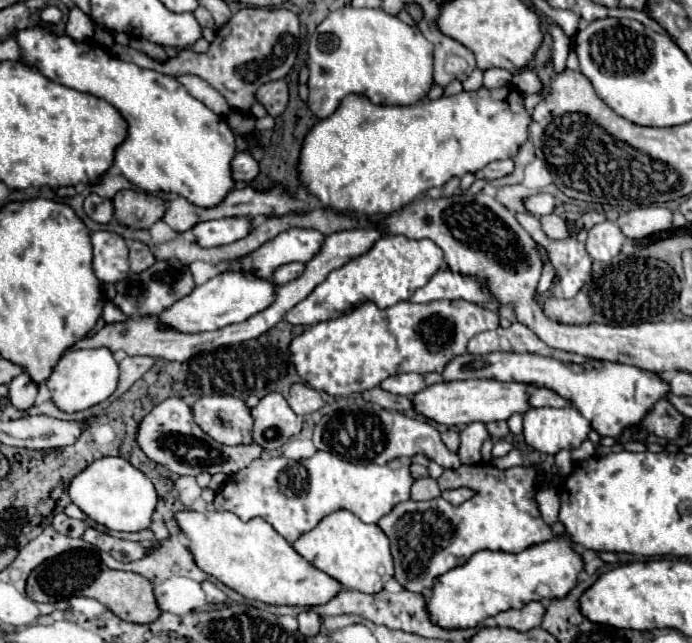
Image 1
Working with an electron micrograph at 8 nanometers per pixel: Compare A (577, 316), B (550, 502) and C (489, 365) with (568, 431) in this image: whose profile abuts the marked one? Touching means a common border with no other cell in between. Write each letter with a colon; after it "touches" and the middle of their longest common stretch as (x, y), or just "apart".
A: apart
B: apart
C: touches (582, 415)

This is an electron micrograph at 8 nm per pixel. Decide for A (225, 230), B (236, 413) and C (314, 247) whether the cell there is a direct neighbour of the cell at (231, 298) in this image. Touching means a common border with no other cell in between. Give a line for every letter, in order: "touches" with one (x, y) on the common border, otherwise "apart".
A: apart
B: apart
C: touches (252, 271)

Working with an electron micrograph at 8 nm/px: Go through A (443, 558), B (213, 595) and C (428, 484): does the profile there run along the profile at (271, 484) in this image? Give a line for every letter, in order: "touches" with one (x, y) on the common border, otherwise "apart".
A: touches (392, 509)
B: apart
C: touches (410, 488)

